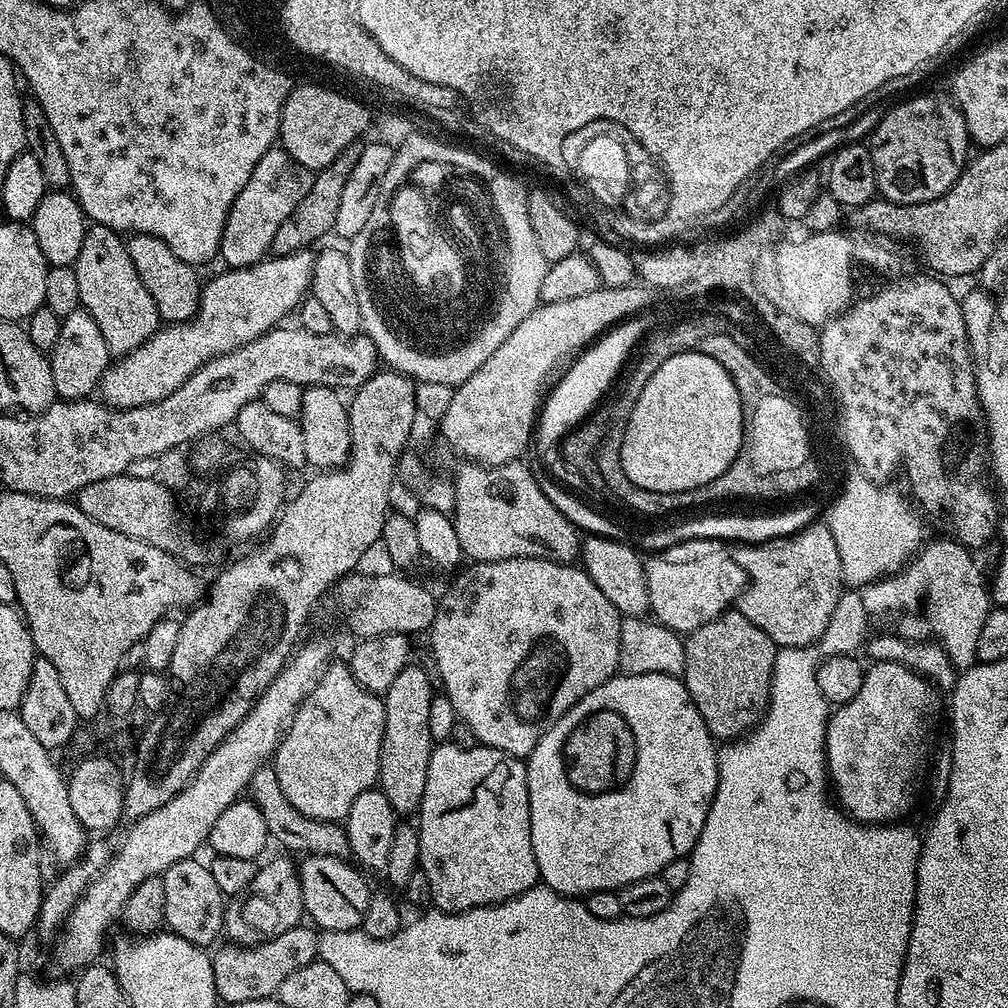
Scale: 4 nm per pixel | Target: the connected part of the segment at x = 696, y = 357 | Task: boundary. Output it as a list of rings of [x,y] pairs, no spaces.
[[[702,351],[680,353],[663,362],[646,382],[624,444],[624,466],[632,480],[636,480],[637,488],[688,494],[691,488],[708,486],[734,462],[743,444],[746,417],[729,369],[714,357]]]

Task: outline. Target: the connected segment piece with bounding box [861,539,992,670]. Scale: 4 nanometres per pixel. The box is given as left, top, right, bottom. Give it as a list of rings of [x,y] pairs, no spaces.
[[[955,539],[952,540],[938,540],[931,544],[927,543],[921,552],[900,572],[895,573],[891,577],[885,577],[882,580],[876,581],[873,584],[865,585],[861,591],[863,598],[863,604],[869,613],[875,614],[875,612],[902,612],[902,620],[900,622],[899,633],[908,639],[927,640],[934,639],[941,643],[944,649],[947,651],[948,657],[951,658],[951,662],[958,670],[963,670],[972,667],[977,663],[977,646],[979,639],[979,632],[982,630],[983,623],[986,622],[986,614],[992,609],[991,595],[988,589],[986,576],[984,578],[977,562],[974,560],[975,556],[969,549]]]

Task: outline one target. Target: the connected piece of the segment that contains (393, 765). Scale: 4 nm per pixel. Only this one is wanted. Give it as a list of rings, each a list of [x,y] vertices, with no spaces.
[[[409,662],[394,678],[390,690],[383,693],[384,737],[380,751],[380,791],[390,798],[390,806],[396,813],[415,813],[426,790],[426,770],[430,766],[432,749],[432,680],[433,677],[416,662]]]

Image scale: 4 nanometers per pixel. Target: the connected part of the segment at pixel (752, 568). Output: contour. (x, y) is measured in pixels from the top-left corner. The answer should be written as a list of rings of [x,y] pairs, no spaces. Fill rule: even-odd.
[[[815,522],[789,536],[775,537],[760,543],[745,543],[735,549],[734,555],[746,577],[744,591],[738,597],[741,614],[750,618],[750,622],[754,622],[754,626],[758,626],[758,630],[765,632],[781,649],[803,650],[821,638],[842,593],[838,546],[827,523]]]

